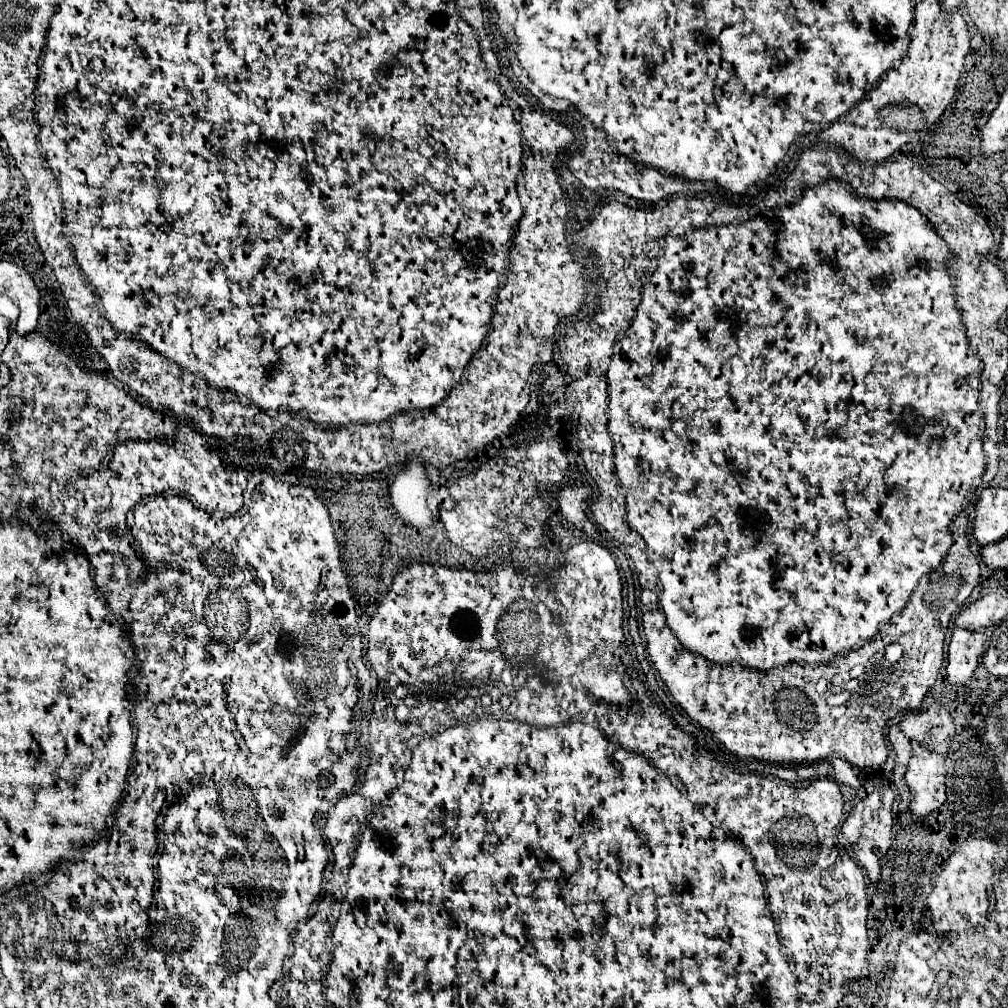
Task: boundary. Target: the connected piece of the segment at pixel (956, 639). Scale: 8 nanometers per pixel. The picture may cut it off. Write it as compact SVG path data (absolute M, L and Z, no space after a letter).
M954 629L948 643L948 663L946 673L954 685L964 685L976 671L982 655L986 651L984 631Z

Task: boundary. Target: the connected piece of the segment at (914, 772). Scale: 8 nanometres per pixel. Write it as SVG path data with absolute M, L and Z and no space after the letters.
M912 741L912 749L914 757L906 771L906 783L914 793L910 811L924 817L940 809L940 793L946 795L946 755L934 753L934 749L918 745L918 741Z

